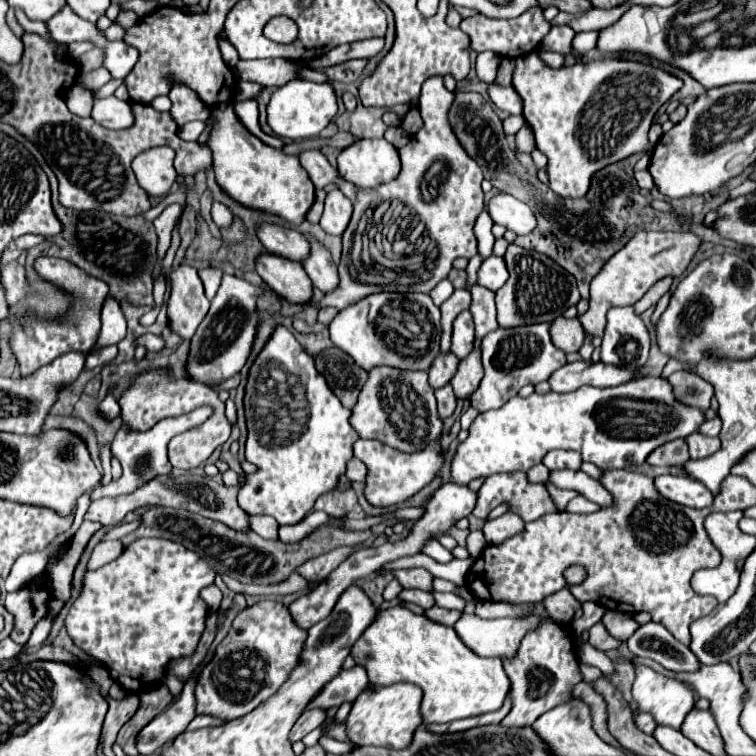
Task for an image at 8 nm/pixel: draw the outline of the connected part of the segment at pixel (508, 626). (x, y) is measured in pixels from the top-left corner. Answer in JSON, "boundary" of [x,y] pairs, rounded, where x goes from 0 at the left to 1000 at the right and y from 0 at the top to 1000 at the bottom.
{"boundary":[[[611,810],[598,831],[630,865],[675,870],[683,865],[693,839],[698,839],[698,833],[709,833],[714,825],[717,815],[698,815],[690,820],[638,820],[627,812]]]}

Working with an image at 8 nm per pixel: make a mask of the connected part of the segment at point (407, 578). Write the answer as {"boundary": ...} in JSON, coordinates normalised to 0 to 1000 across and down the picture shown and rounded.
{"boundary":[[[542,751],[542,754],[500,754],[503,762],[519,759],[532,778],[556,778],[569,780],[571,778],[571,759],[563,751]]]}

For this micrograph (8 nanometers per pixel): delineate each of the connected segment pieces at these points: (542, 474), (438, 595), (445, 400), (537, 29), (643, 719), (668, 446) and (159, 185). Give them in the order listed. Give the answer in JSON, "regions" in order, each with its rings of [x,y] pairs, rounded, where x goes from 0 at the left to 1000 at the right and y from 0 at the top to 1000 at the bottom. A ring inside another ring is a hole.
{"regions":[[[[717,612],[701,619],[696,627],[704,639],[720,639],[726,634],[726,622]]],[[[569,780],[569,786],[577,791],[577,799],[579,802],[587,802],[587,804],[601,804],[601,807],[614,807],[614,794],[598,783],[577,783],[577,780]]],[[[587,511],[582,516],[577,516],[577,529],[579,529],[579,548],[585,556],[590,556],[593,550],[598,550],[601,540],[603,540],[603,524],[598,519],[598,511]]],[[[704,11],[683,24],[672,24],[672,26],[648,26],[643,21],[624,21],[624,24],[614,24],[608,32],[608,40],[619,45],[622,50],[622,63],[630,69],[640,69],[640,66],[651,66],[661,74],[669,77],[685,77],[693,74],[704,66],[712,63],[714,53],[725,45],[728,32],[717,24],[717,13],[714,11]]],[[[844,942],[839,950],[839,955],[841,960],[854,971],[862,972],[865,963],[868,963],[868,955],[865,955],[865,950],[862,950],[860,944],[854,944],[854,942]]],[[[894,579],[889,585],[881,585],[878,590],[870,590],[857,606],[854,611],[860,616],[902,616],[905,611],[910,611],[910,590],[905,579]]],[[[209,193],[183,204],[175,212],[175,225],[183,243],[198,259],[217,259],[225,254],[235,230],[228,220],[231,201],[224,193]]]]}

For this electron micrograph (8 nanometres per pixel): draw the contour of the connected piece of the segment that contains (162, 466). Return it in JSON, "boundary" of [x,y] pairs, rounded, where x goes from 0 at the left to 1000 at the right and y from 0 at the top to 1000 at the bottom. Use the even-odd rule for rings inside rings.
{"boundary":[[[275,537],[265,538],[243,550],[233,550],[233,553],[217,553],[212,556],[206,563],[201,563],[198,569],[175,569],[169,561],[161,561],[159,569],[151,577],[148,585],[148,601],[159,608],[161,614],[161,630],[153,638],[143,638],[140,643],[130,643],[122,651],[122,661],[135,659],[135,656],[159,656],[159,653],[175,653],[175,648],[183,648],[185,643],[190,643],[193,638],[209,632],[209,630],[222,630],[228,624],[228,614],[222,608],[222,585],[233,577],[246,571],[249,566],[271,558],[280,549],[280,541]]]}

